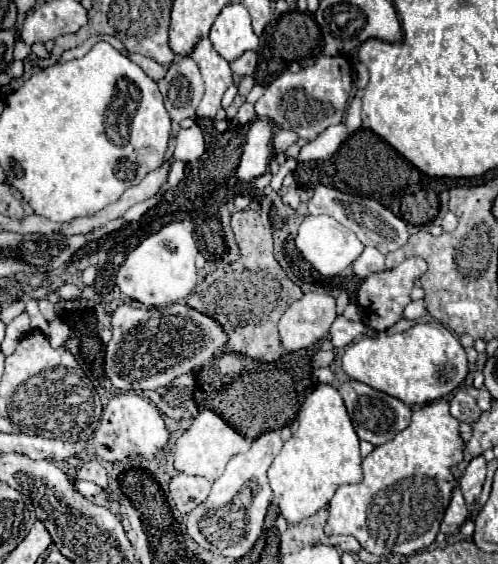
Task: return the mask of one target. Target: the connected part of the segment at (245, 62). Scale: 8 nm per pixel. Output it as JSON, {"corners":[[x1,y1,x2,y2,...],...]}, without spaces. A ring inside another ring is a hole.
{"corners":[[247,51,247,53,243,53,239,59,231,61,231,69,233,69,233,73,237,73,239,77,243,77,243,75,253,75,255,67,257,67,257,53,255,53,255,51]]}

